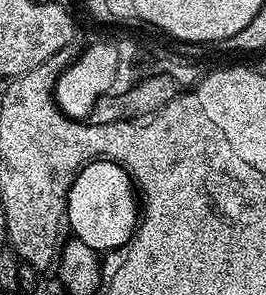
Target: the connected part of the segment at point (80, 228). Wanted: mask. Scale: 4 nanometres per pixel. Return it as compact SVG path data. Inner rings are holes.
M101 157L84 164L68 190L65 218L71 234L97 253L125 248L138 227L138 199L134 193L131 172L115 160Z

